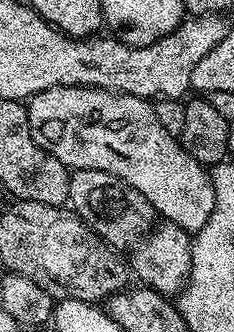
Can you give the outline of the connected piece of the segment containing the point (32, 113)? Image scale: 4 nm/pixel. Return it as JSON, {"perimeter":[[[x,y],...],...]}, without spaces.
{"perimeter":[[[57,86],[32,95],[28,99],[26,115],[32,136],[44,152],[56,156],[56,160],[71,171],[99,170],[124,180],[124,184],[136,188],[136,192],[152,204],[159,219],[196,232],[204,228],[208,216],[212,216],[214,185],[207,167],[194,160],[179,139],[160,124],[153,105],[147,99],[91,86]]]}

